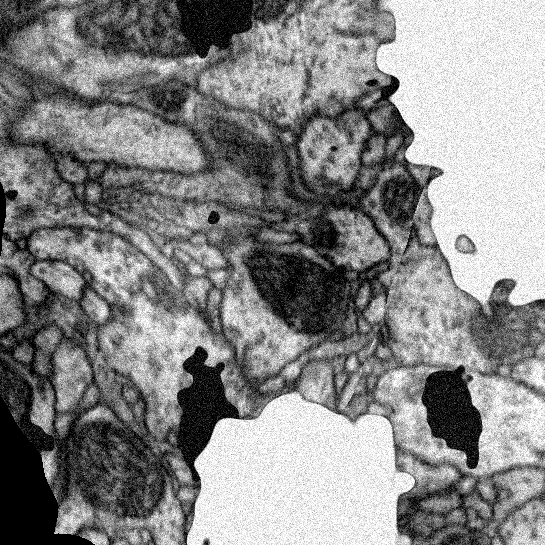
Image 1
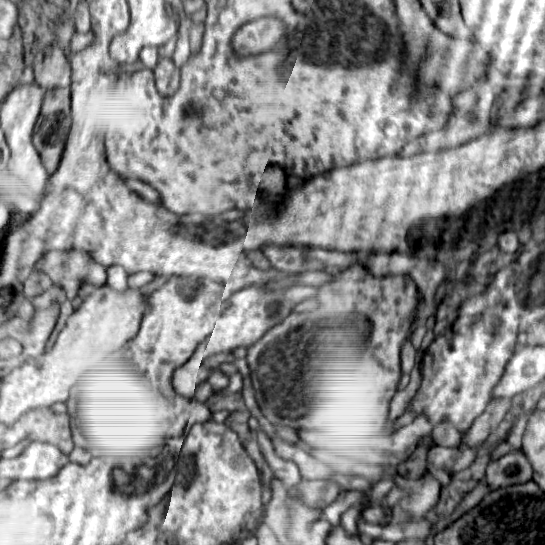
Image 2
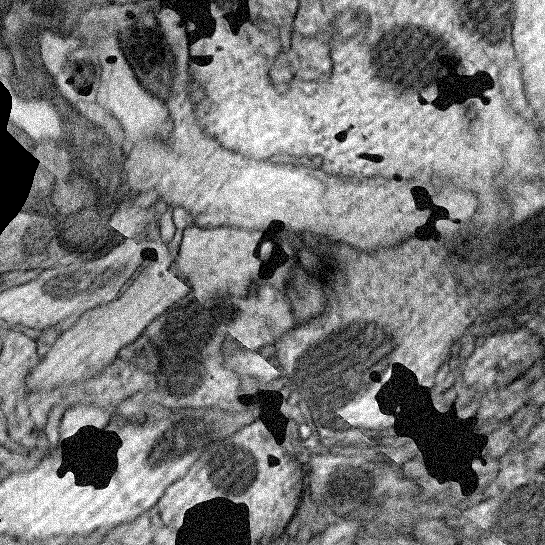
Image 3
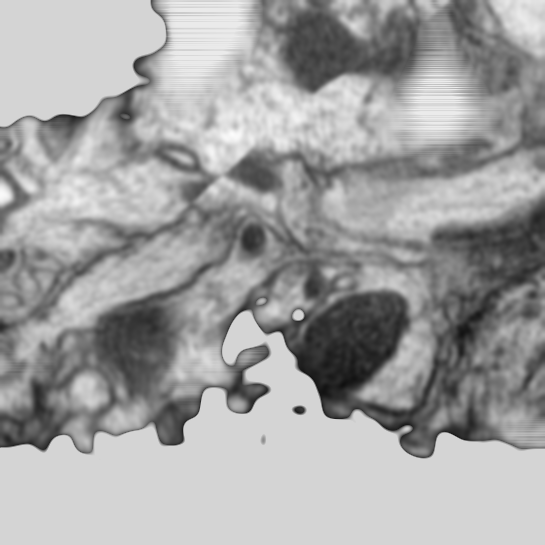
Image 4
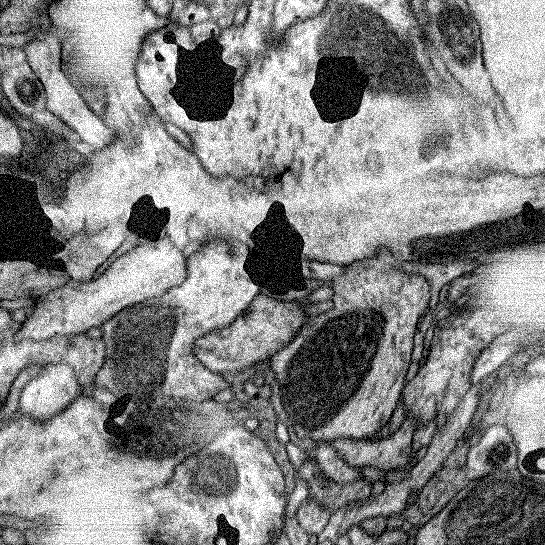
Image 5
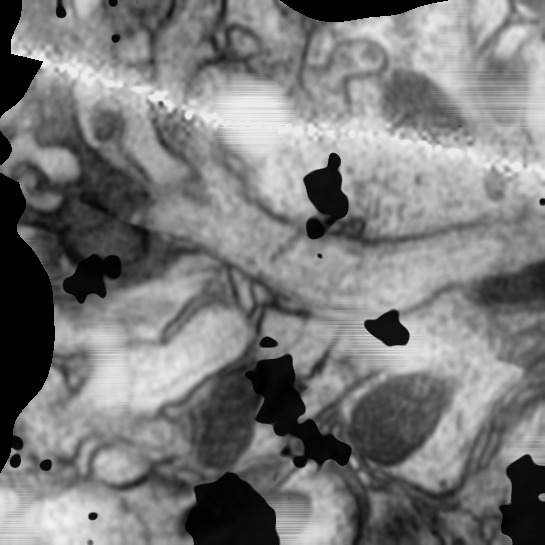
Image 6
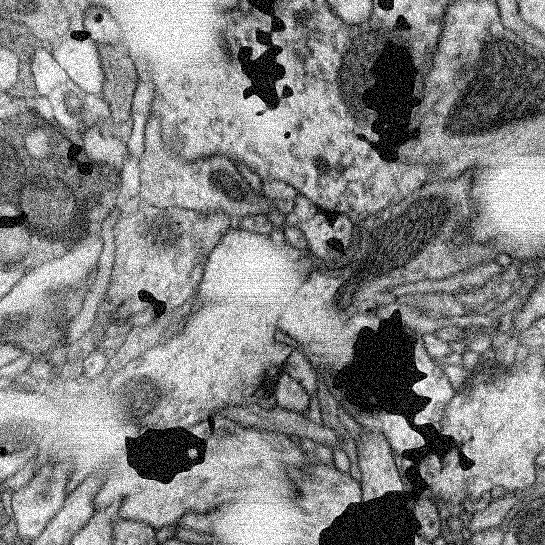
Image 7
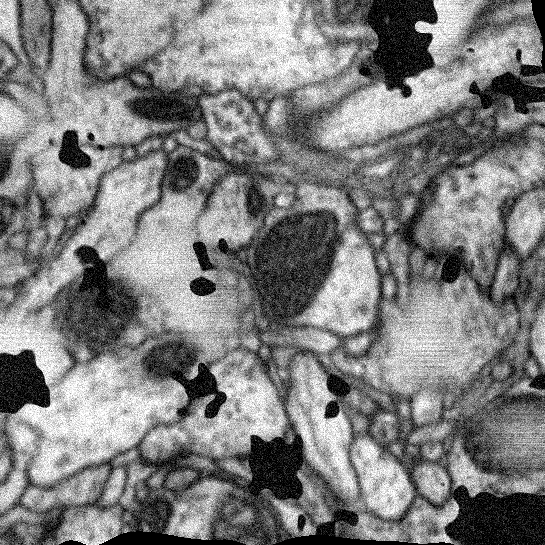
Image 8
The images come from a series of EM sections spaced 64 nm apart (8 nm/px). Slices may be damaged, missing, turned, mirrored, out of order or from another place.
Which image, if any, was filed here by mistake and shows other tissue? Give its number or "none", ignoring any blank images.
none

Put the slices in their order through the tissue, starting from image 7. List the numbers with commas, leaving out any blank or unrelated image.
7, 1, 8, 4, 2, 5, 6, 3

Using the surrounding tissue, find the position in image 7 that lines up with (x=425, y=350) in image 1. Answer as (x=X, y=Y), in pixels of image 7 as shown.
(x=223, y=406)

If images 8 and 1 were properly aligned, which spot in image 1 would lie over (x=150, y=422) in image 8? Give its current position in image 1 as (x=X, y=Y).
(x=451, y=454)

